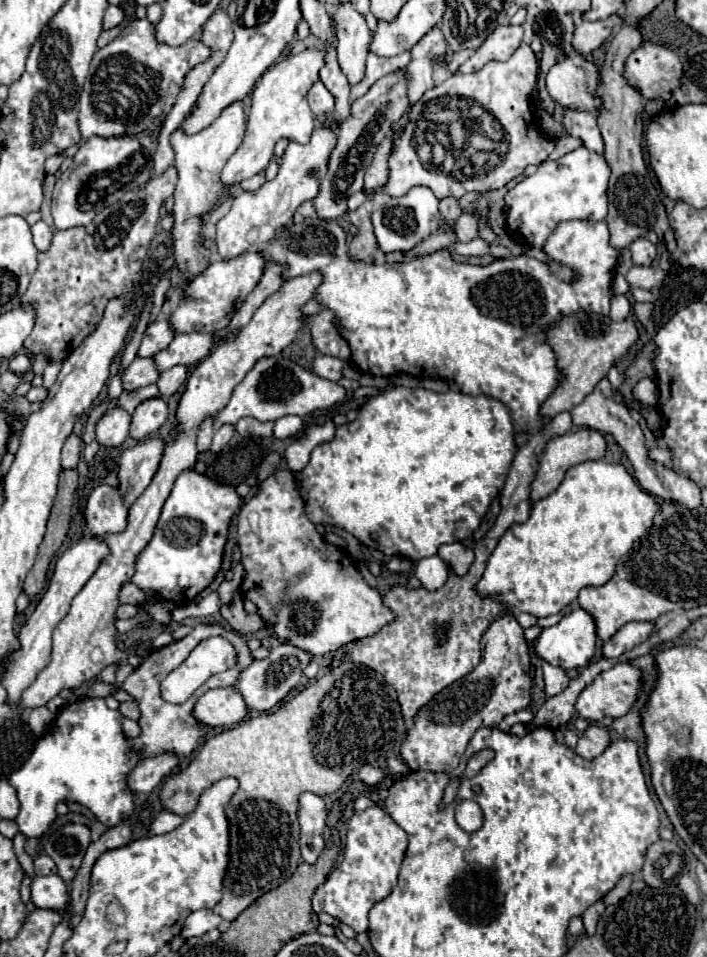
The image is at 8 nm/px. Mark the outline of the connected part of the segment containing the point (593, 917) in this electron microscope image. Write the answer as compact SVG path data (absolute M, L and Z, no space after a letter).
M597 900L595 904L591 904L585 912L583 912L583 924L585 924L585 932L587 934L591 934L593 936L593 932L595 932L595 928L597 928L597 920L599 920L599 916L601 916L601 912L605 910L605 904L601 902L601 900Z

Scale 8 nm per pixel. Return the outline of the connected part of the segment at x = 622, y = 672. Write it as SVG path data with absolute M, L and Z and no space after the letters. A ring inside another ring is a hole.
M617 662L613 668L601 672L589 686L583 688L575 702L575 710L579 712L581 718L589 722L599 722L603 720L603 716L619 718L627 714L627 710L633 706L635 698L639 696L639 690L641 690L641 670L631 666L629 662Z

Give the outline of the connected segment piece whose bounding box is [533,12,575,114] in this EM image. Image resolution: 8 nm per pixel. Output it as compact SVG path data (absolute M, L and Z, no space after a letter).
M545 12L545 14L539 14L535 18L533 28L539 34L541 44L543 44L543 54L541 54L541 60L539 60L539 80L537 80L541 108L547 114L553 114L555 102L551 100L551 96L545 88L545 72L549 72L549 68L557 60L565 60L565 56L569 56L569 52L573 52L571 38L573 38L575 22L573 22L571 14Z

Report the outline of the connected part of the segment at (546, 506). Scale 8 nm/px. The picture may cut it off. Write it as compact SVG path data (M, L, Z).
M587 460L571 466L565 472L559 488L533 504L529 520L523 524L513 524L501 536L497 548L487 560L487 568L481 580L475 584L475 590L479 596L499 600L515 612L527 612L537 618L559 614L577 598L577 592L581 588L603 586L613 576L619 558L629 552L635 540L645 536L645 532L653 524L653 516L657 514L657 510L657 500L647 494L621 464Z

